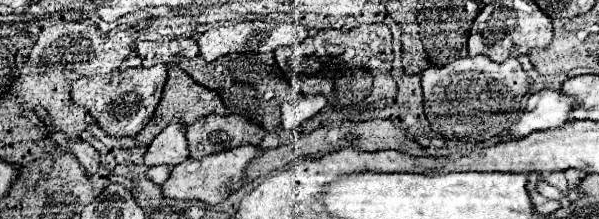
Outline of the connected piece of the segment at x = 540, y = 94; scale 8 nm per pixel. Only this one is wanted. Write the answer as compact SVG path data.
M540 89L534 91L526 103L522 117L504 133L510 133L512 139L526 137L532 131L560 127L570 121L568 113L578 105L576 97L568 97L562 89Z

